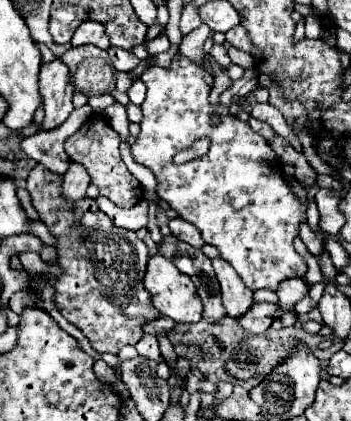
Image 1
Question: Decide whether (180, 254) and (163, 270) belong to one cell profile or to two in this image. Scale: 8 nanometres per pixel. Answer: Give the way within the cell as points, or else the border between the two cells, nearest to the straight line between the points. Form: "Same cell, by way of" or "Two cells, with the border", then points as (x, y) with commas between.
Two cells, with the border (157, 254), (174, 263), (181, 273), (185, 273), (185, 275), (191, 278), (191, 281), (195, 284), (197, 295), (199, 295), (203, 302), (202, 318)

